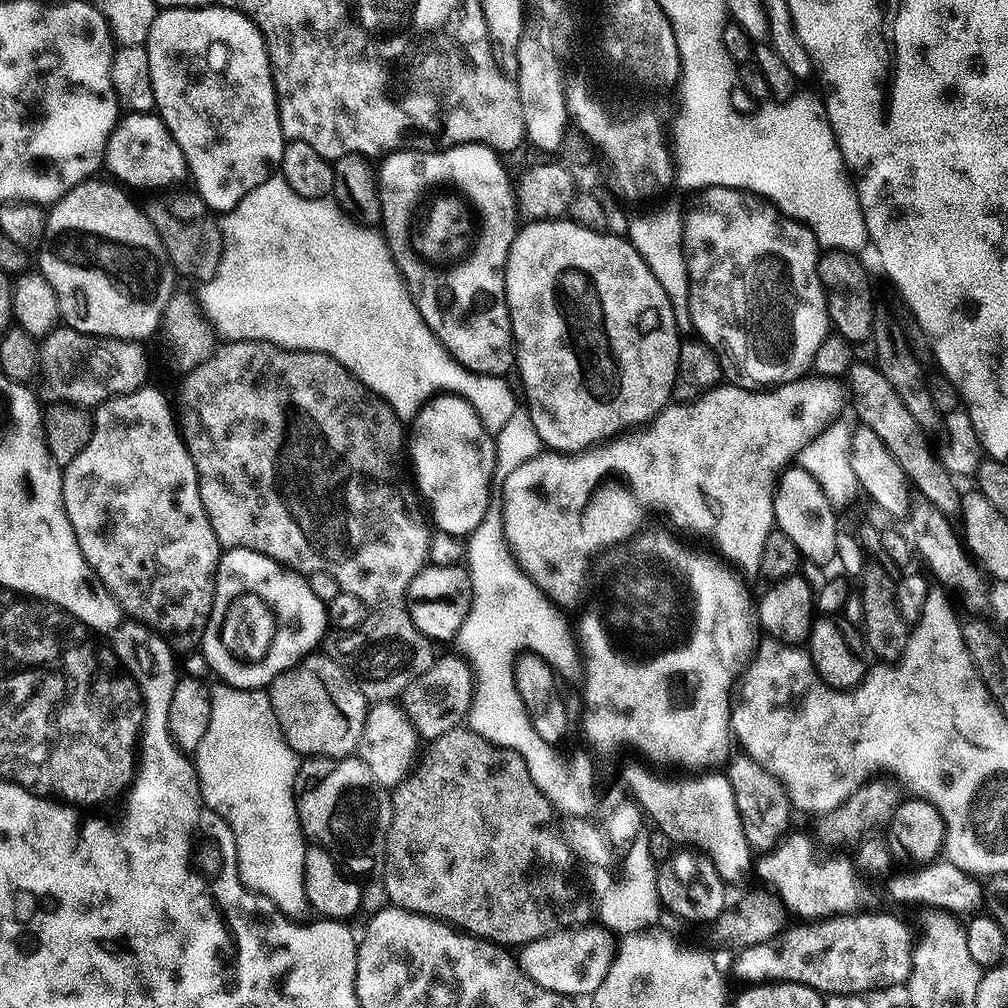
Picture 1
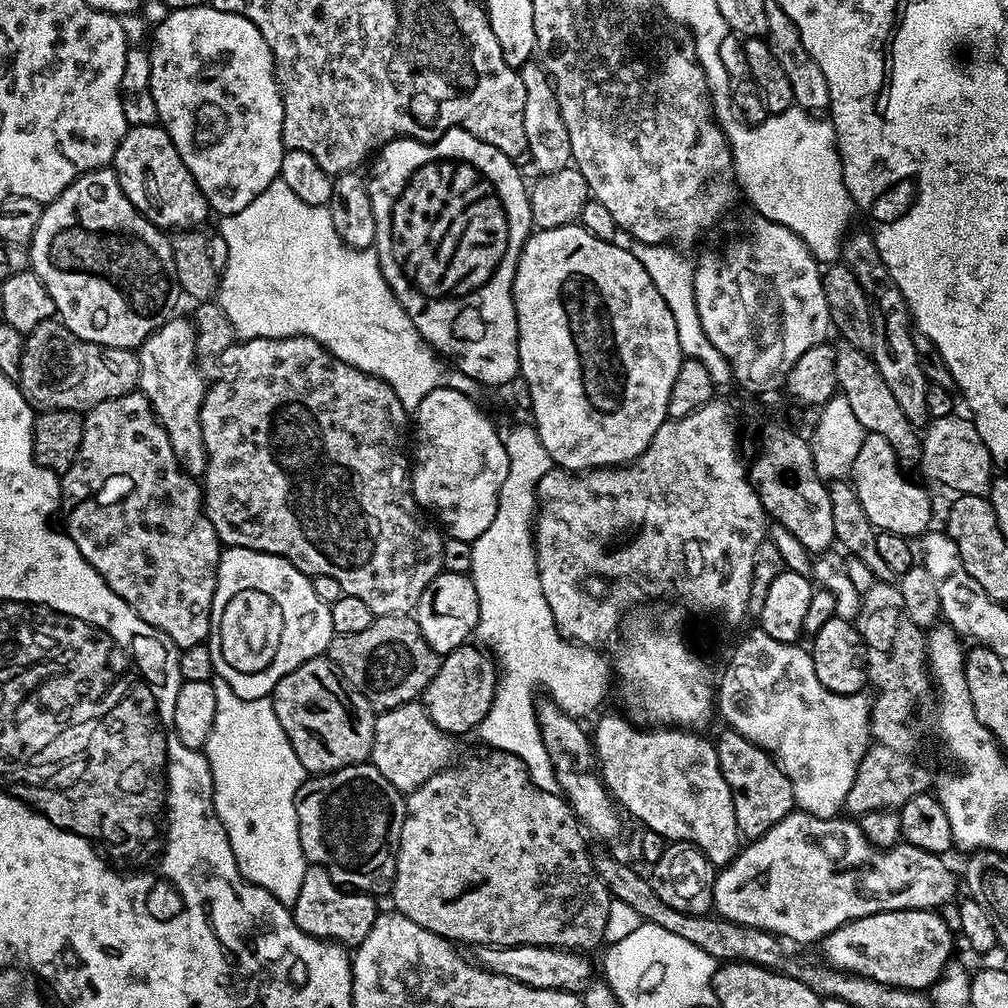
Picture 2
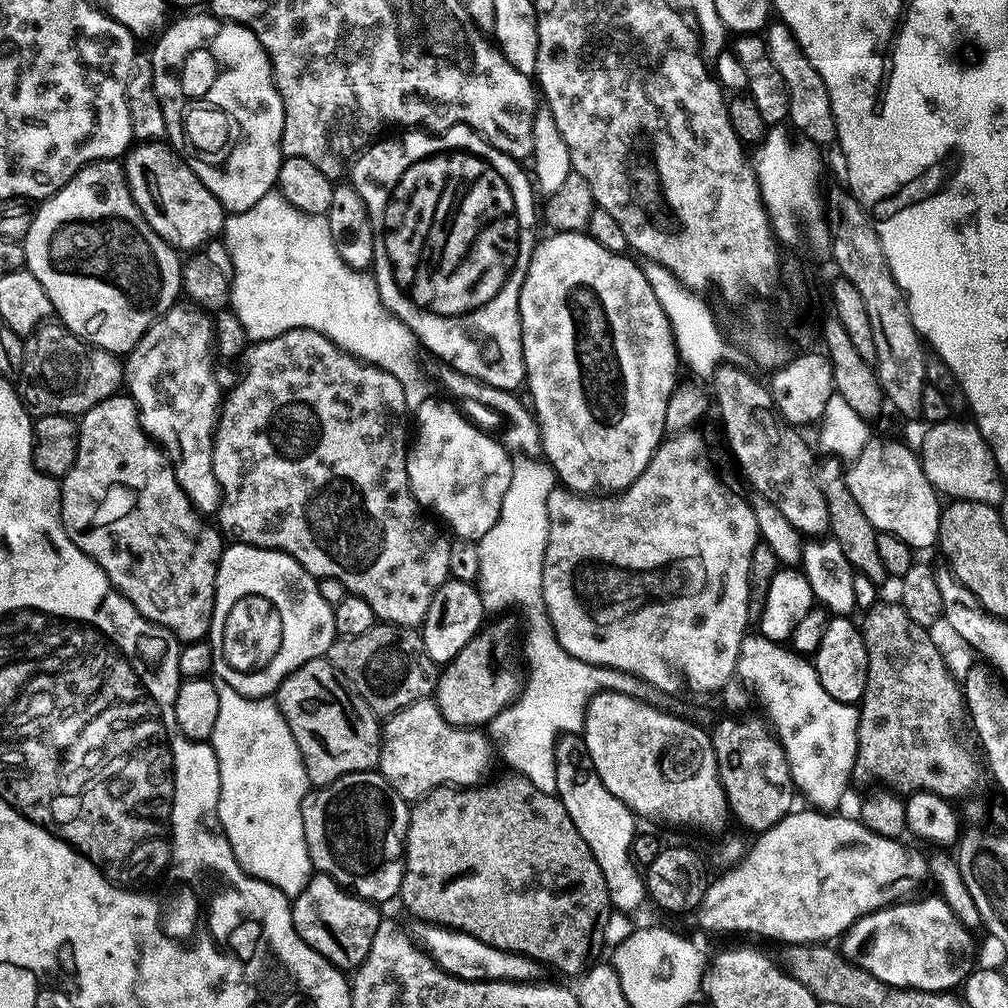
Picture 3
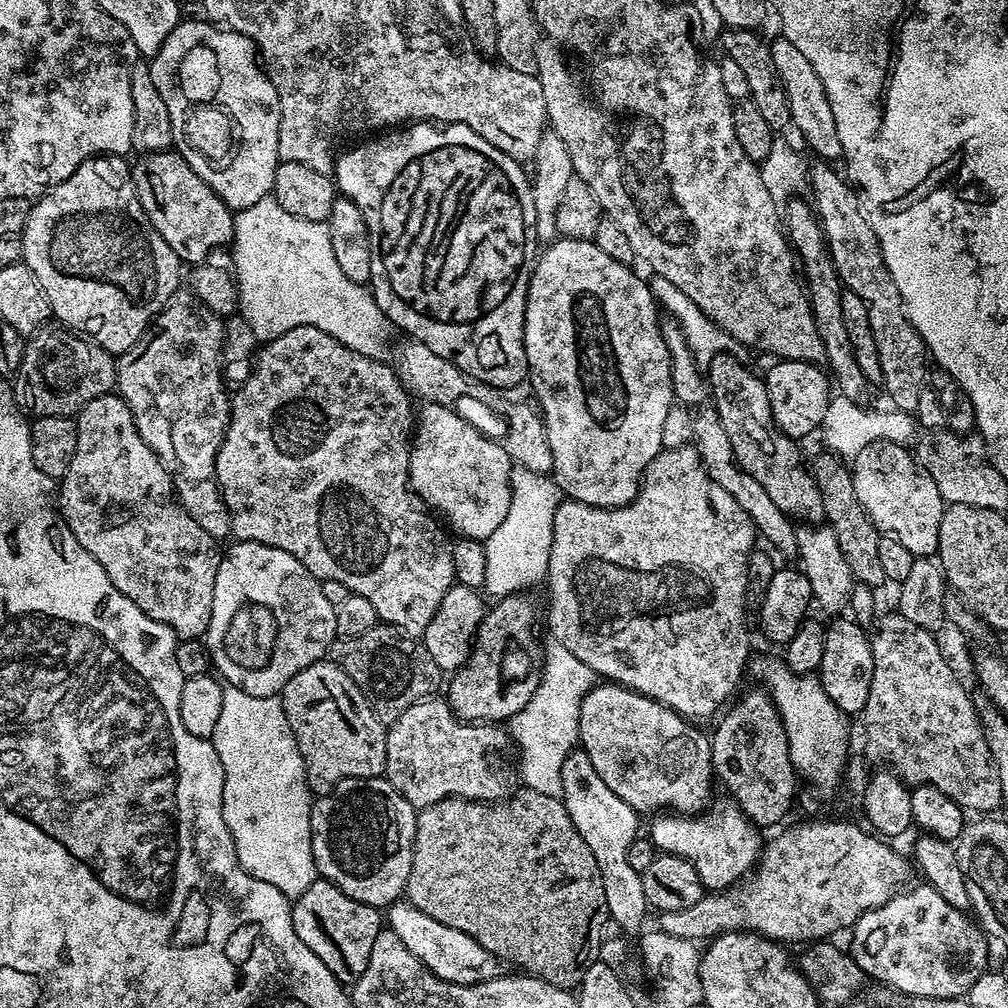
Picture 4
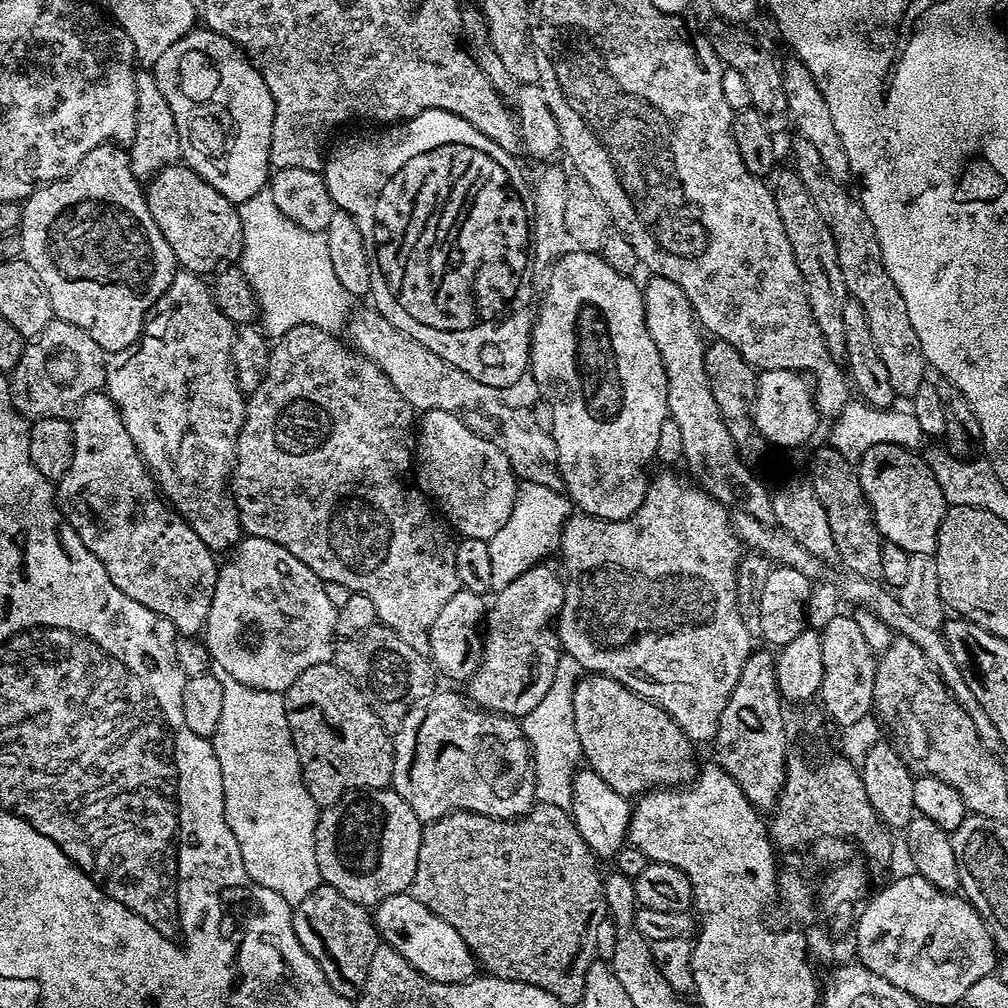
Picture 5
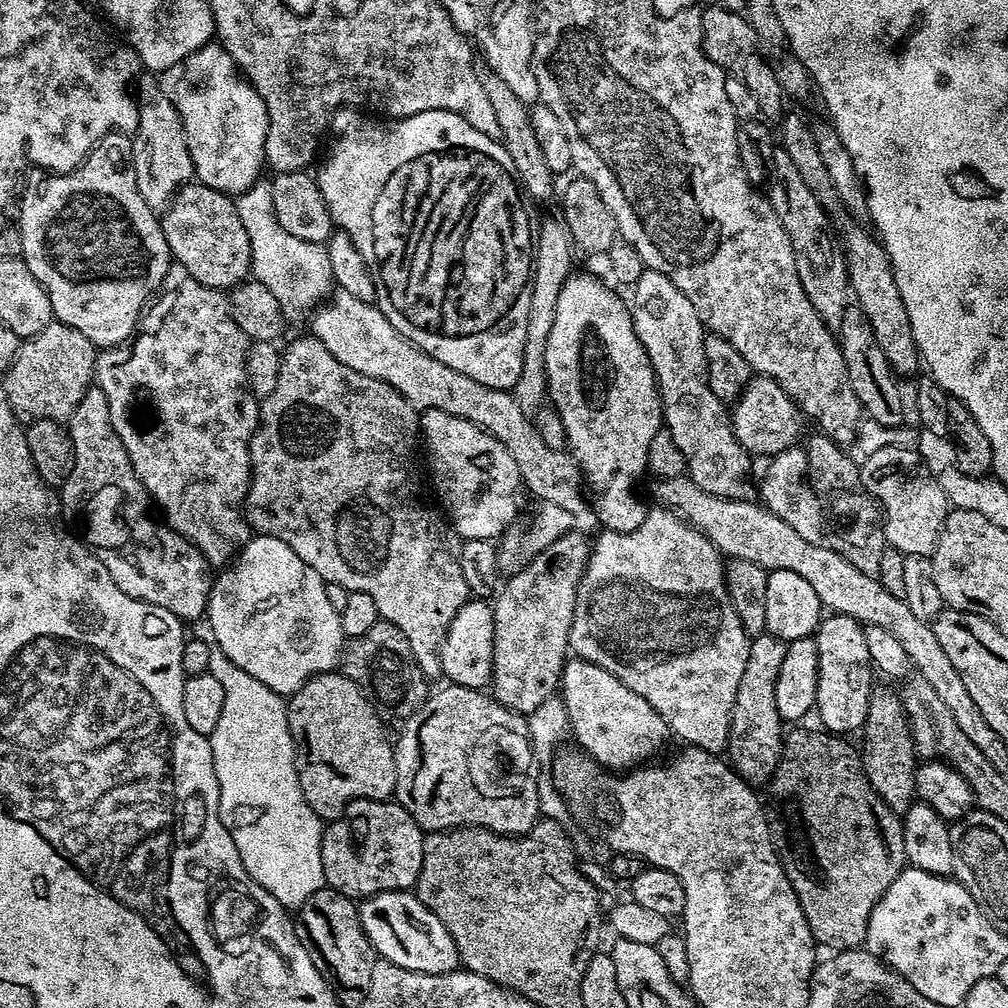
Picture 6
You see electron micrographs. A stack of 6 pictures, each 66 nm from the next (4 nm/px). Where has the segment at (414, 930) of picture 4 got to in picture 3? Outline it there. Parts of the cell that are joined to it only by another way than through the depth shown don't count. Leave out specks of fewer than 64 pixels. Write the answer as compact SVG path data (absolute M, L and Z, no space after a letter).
M428 926L423 929L423 947L429 956L435 960L436 965L446 970L452 976L463 980L511 980L514 984L526 984L541 979L542 965L538 960L531 960L517 952L498 950L494 946L486 946L486 942L478 942L465 932L457 932L454 928L441 928Z

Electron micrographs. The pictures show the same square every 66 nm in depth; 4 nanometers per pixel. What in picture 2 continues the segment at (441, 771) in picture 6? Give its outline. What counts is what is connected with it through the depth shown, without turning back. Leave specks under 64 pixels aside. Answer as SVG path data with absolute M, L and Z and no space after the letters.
M423 703L403 704L377 715L370 762L401 794L407 794L453 763L456 744L452 740L449 733L434 726Z

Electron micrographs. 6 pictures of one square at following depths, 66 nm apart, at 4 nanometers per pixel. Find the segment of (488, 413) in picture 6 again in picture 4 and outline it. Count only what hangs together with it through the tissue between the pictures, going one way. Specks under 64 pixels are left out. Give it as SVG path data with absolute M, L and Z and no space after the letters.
M407 342L396 352L394 367L413 397L430 404L455 405L455 400L473 400L476 404L485 404L496 416L504 416L508 423L508 437L502 440L504 449L508 451L509 458L513 465L535 472L545 474L552 471L552 455L550 454L550 442L544 429L544 421L541 413L535 407L527 408L524 404L515 404L512 400L507 400L505 393L498 388L492 388L489 384L483 384L481 380L474 379L470 374L458 370L454 362L434 354L430 346Z

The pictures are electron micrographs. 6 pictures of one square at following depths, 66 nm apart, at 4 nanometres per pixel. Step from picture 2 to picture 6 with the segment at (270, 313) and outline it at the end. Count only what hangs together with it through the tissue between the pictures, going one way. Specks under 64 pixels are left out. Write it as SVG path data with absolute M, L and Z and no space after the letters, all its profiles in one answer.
M258 179L247 191L237 195L235 201L238 218L242 218L246 234L250 234L251 275L262 282L262 286L266 286L270 294L274 294L285 314L307 313L315 309L334 286L327 247L302 242L302 238L294 238L294 234L286 234L286 230L282 230L274 214L272 186L267 179Z

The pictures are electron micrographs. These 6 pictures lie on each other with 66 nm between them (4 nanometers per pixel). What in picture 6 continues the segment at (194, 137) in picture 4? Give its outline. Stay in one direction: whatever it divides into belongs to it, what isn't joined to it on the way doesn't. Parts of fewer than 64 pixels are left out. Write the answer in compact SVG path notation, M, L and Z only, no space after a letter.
M209 42L182 62L169 65L159 75L158 83L178 110L193 173L199 183L231 196L237 196L255 184L266 162L269 116L261 96L241 76L229 52L219 43Z

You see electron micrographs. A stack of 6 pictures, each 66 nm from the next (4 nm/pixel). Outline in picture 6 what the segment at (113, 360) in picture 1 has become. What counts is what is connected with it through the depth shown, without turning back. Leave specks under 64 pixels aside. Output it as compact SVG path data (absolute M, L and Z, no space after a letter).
M59 322L48 324L46 330L27 337L2 380L10 410L21 425L39 420L64 422L71 418L78 402L82 402L82 394L93 387L97 355L96 345L78 334L78 330Z

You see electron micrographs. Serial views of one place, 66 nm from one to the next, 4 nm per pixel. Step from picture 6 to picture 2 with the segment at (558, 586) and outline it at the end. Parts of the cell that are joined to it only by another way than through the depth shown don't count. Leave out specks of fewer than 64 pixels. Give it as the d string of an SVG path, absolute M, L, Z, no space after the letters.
M469 642L441 659L438 674L434 674L422 694L422 703L438 730L449 734L468 732L471 728L473 731L479 729L494 702L497 683L498 668L493 657L483 647Z

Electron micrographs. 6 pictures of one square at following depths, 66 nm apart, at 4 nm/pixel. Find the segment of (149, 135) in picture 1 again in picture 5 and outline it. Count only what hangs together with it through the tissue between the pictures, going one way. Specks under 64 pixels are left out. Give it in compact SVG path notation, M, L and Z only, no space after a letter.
M184 162L169 164L161 172L156 173L146 184L148 209L170 250L176 255L176 263L185 272L197 274L215 273L233 262L239 261L240 251L244 245L242 238L242 222L237 205L223 197L209 182L201 178L194 169Z

